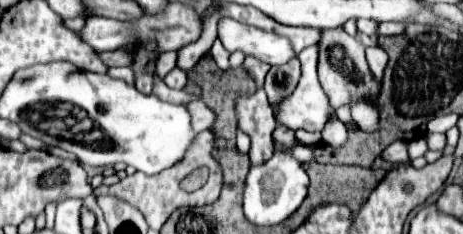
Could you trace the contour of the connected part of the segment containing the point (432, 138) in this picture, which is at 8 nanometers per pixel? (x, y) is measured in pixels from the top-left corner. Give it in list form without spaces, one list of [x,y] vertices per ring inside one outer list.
[[[427,133],[426,142],[429,150],[441,150],[446,144],[446,135],[442,133]]]

